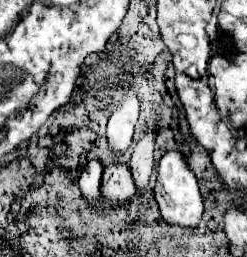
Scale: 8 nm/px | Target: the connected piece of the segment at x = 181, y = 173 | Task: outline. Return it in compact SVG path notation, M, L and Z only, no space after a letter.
M179 150L165 152L161 162L159 162L159 176L157 176L157 184L155 184L155 200L159 204L161 216L169 224L179 224L179 226L185 226L185 228L193 228L201 220L203 198L199 194L197 178L195 178L193 170L189 168L185 156Z

